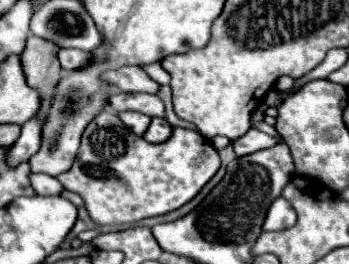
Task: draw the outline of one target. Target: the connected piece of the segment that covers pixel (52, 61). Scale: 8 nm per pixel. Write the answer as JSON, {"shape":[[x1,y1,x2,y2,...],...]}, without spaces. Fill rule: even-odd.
{"shape":[[30,36,26,42,26,48,22,52,22,68,28,78,28,84,36,88,42,96,42,108,38,116,44,116,50,108,50,98,54,92,56,82,60,80,60,62,58,62,58,50,50,40,44,40,40,36]]}

